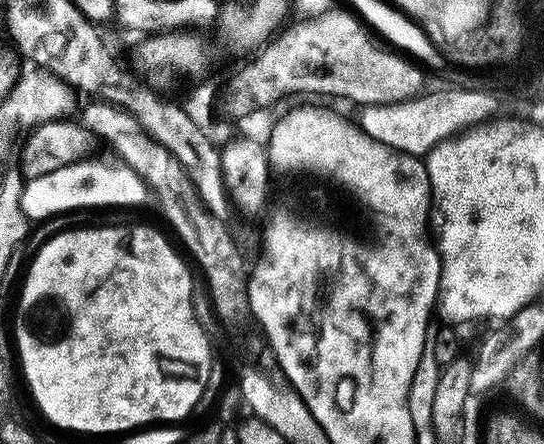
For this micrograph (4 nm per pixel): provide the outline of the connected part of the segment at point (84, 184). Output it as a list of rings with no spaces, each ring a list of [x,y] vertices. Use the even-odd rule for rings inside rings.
[[[97,159],[79,161],[58,171],[40,173],[27,182],[20,196],[22,209],[29,222],[44,221],[71,209],[96,209],[99,205],[140,205],[144,201],[144,180],[127,165],[117,164],[116,173]]]

